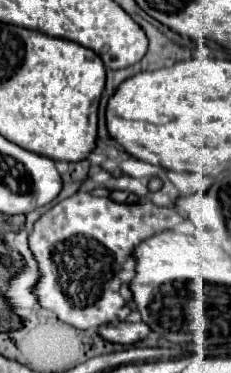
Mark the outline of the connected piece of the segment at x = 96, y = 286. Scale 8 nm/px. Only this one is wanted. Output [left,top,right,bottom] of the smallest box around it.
[30,192,184,330]

